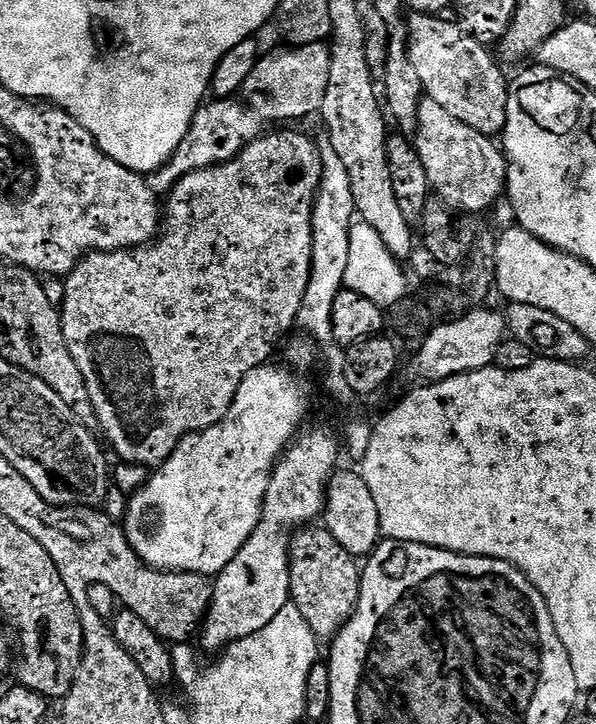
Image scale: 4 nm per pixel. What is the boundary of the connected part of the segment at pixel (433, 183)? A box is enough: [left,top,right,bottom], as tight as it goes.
[414,98,508,214]

